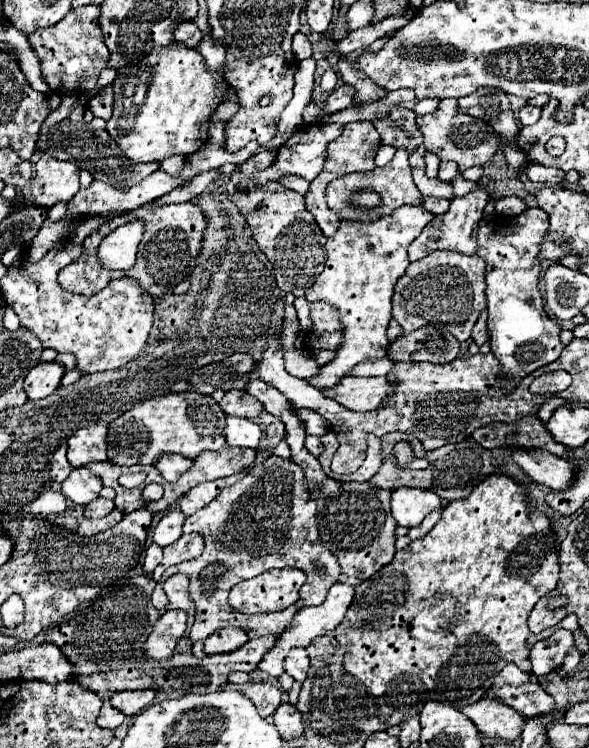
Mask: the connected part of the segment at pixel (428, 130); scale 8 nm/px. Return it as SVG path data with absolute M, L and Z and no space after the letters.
M441 100L433 114L417 116L417 126L425 138L425 148L437 154L441 160L457 162L459 170L467 170L471 166L483 166L491 160L491 156L499 148L499 138L491 126L483 120L469 116L463 108L459 108L457 100Z

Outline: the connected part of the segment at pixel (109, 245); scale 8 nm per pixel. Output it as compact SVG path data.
M133 220L119 226L103 238L99 246L99 260L111 270L129 270L135 264L139 238L143 236L143 222Z

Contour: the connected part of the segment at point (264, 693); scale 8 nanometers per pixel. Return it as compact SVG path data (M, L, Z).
M249 684L243 690L243 694L257 706L257 710L263 718L271 716L283 700L281 690L273 684Z

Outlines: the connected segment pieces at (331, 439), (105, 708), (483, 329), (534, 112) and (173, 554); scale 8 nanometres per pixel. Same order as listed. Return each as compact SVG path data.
M329 432L329 434L325 434L325 436L321 436L321 442L323 442L323 446L325 446L325 450L323 450L323 454L317 458L321 464L325 464L325 458L333 458L333 454L337 452L339 447L338 442L338 434L333 434L333 432Z
M103 704L101 706L101 714L99 714L99 718L97 718L97 724L99 726L103 726L103 728L109 728L109 730L115 730L117 726L121 726L121 722L125 720L125 716L119 712L119 710L115 710L111 704Z
M483 310L483 312L479 314L479 320L477 320L475 328L473 328L471 340L473 340L477 346L481 346L481 344L485 344L485 342L489 340L489 332L487 332L487 310Z
M523 106L521 112L519 112L519 120L523 126L531 126L539 120L539 114L541 114L541 108L535 108L535 106Z
M183 534L175 544L165 548L163 560L153 572L153 580L159 580L161 572L165 572L165 568L185 562L185 560L191 560L191 558L197 558L203 552L203 546L205 546L205 542L201 540L199 534Z

